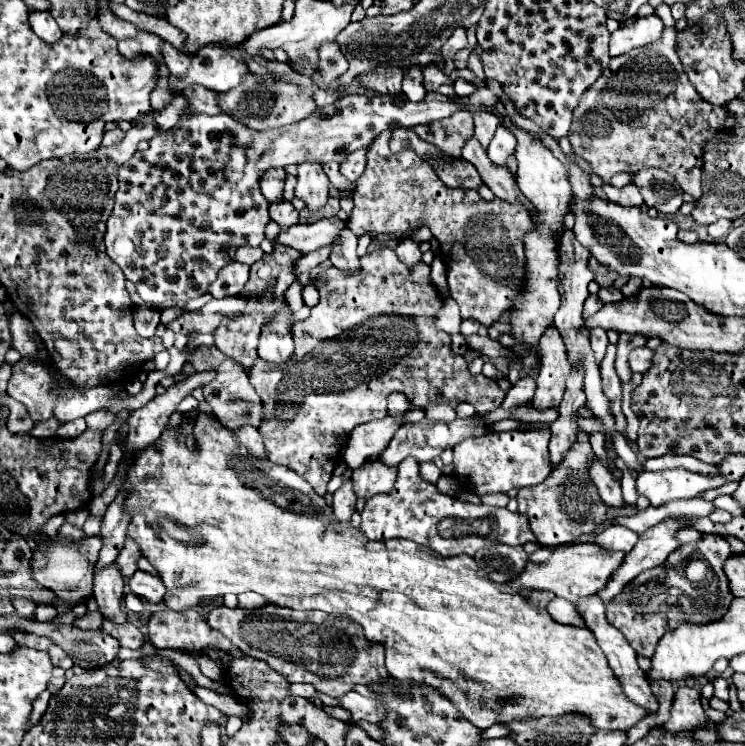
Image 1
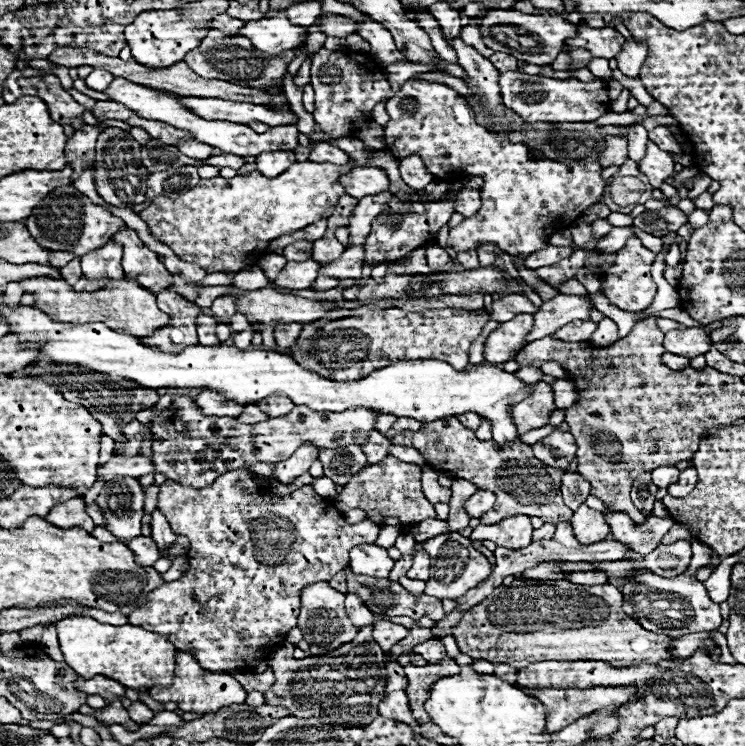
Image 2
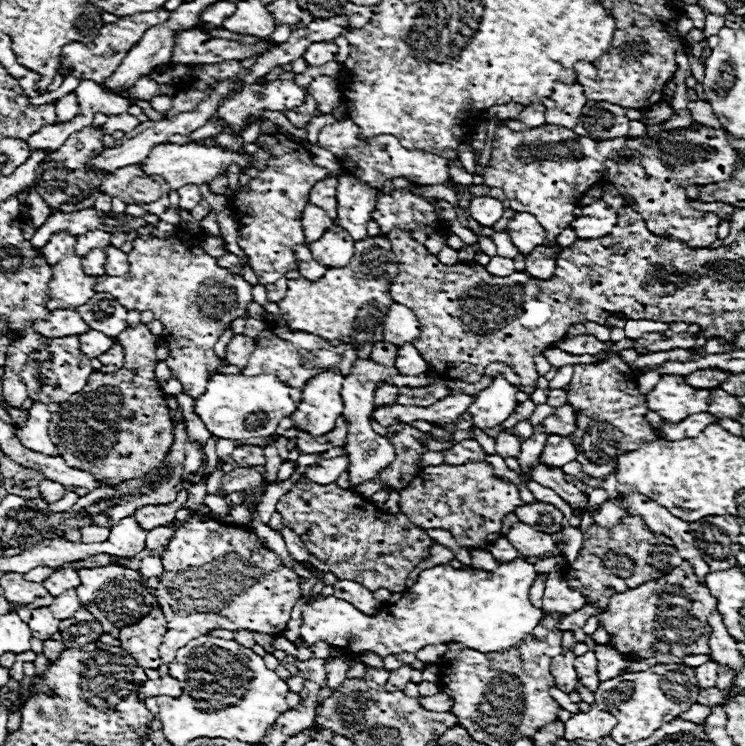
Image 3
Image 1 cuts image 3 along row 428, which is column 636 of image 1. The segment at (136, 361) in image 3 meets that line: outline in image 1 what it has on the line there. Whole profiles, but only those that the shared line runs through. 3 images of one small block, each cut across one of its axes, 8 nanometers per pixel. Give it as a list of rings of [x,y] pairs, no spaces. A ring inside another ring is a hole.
[[[672,26],[672,28],[664,28],[664,34],[660,36],[660,42],[654,42],[652,46],[642,46],[642,48],[630,50],[628,54],[622,54],[622,56],[616,56],[616,58],[610,60],[608,68],[602,72],[602,76],[596,80],[596,84],[584,92],[584,96],[580,100],[580,106],[574,110],[574,120],[572,120],[572,128],[570,128],[570,136],[568,138],[570,138],[570,144],[572,144],[574,156],[576,158],[584,158],[592,166],[592,172],[598,174],[606,184],[618,172],[636,174],[642,168],[662,168],[680,184],[680,188],[684,192],[688,192],[694,200],[698,200],[700,194],[702,194],[702,190],[700,190],[700,180],[702,180],[702,146],[710,138],[714,138],[718,134],[718,130],[722,130],[724,120],[726,120],[726,108],[724,106],[712,106],[712,104],[704,102],[700,98],[700,94],[696,94],[696,88],[688,82],[688,76],[684,74],[682,62],[680,62],[680,58],[676,54],[676,28]]]

